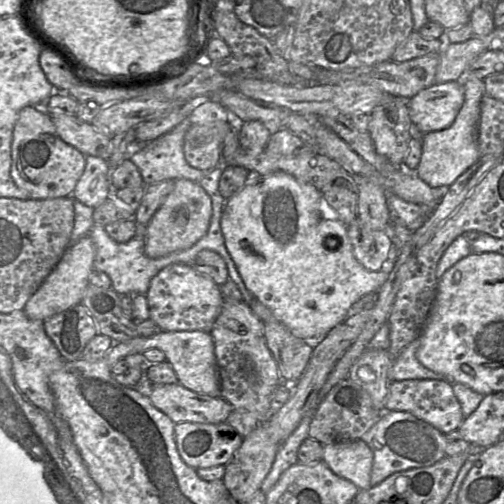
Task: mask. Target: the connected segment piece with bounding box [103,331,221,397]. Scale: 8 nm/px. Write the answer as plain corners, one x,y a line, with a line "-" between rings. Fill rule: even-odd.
162,331
152,337
136,337
132,340
114,343
103,358
111,367
115,362
131,354
143,354
146,350
160,349
166,361
173,367
178,383
199,394
221,397
219,370
215,357
214,341
210,333
203,331

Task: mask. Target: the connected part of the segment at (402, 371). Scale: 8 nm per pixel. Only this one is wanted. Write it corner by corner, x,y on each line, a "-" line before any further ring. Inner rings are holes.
416,338
402,350
389,371
389,382
410,379
445,380
441,374
426,368
418,361
416,351
419,346
420,340

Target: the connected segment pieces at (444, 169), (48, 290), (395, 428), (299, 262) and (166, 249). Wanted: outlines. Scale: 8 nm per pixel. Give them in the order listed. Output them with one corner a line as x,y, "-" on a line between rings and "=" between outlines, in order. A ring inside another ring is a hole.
465,72
465,77
464,79
458,79
463,81
463,88
464,88
464,103
455,119
453,124
449,126
446,129
439,130
439,131
433,131
433,132
428,132
424,133
421,136
421,144
422,144
422,154
421,154
421,159
419,162
419,165
415,169
413,173
416,174
417,177
419,177
421,180
423,180
425,183
427,183
430,187
432,188
437,188
437,189
446,189
448,188
461,174
463,174
468,168
470,168
472,165
474,165
478,160
479,160
479,152
478,152
478,145
477,145
477,128
478,128
478,121
480,117
480,108
481,108
481,100
482,97
484,96
484,82
483,80
473,77
473,76
466,76
=
90,235
84,236
71,244
55,269
25,304
23,311
27,317
33,320
45,321
47,318
81,303
84,292
90,284
95,255
96,248
=
383,411
379,420
360,440
364,441
373,453
371,486
379,484
396,472
431,466
445,456
444,434
405,411
=
277,171
264,177
256,177
253,175
253,173
251,174
251,180
246,183
236,194
229,198
224,204
220,220
220,227
226,249
234,261
246,288
250,291
253,297
268,307
274,316
279,321
281,321
294,336
305,340
309,345
314,347
330,330
339,325
347,317
348,310
355,302
357,302
365,295
376,293
380,289
380,287
389,278
391,273
391,265
388,264
385,268
379,271
369,271
365,269
353,254
353,247
348,238
347,225
342,223
337,218
330,219
334,224
338,225
338,227
345,232
347,237
343,239
341,237
338,238
333,233
328,232
326,228
323,228
326,225
325,214
329,209
328,207
330,206
325,201
325,199
323,199
323,194
313,185
302,183
295,179
292,175
283,171
-
328,237
335,237
337,239
338,246
336,248
328,249
326,247
326,239
=
185,178
174,180
172,192
146,226
146,256
157,259
191,248
206,235
211,216
211,198
199,182

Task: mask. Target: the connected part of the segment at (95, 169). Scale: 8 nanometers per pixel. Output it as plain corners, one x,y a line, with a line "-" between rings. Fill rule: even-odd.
86,156
86,166
72,197
81,203
96,208
113,196
110,182
111,168
107,160

